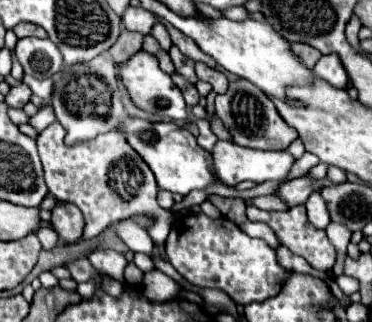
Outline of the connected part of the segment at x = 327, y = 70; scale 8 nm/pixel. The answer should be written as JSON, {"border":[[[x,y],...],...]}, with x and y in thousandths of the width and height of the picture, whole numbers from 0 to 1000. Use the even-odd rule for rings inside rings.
{"border":[[[903,168],[866,174],[844,205],[844,230],[871,242],[876,255],[887,255],[903,273],[925,273],[930,248],[935,248],[935,230],[930,230],[930,217],[925,217],[925,205]]]}

